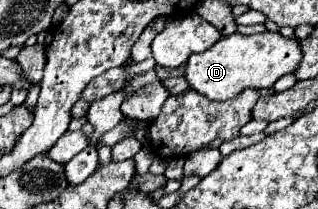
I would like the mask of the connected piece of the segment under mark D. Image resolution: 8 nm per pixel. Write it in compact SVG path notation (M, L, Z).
M263 31L257 35L233 33L229 37L221 37L207 51L191 55L185 65L185 79L189 81L191 89L195 89L203 97L225 101L239 95L247 87L273 87L279 77L293 73L299 67L301 57L301 45L295 37L287 39L281 33L271 31Z

